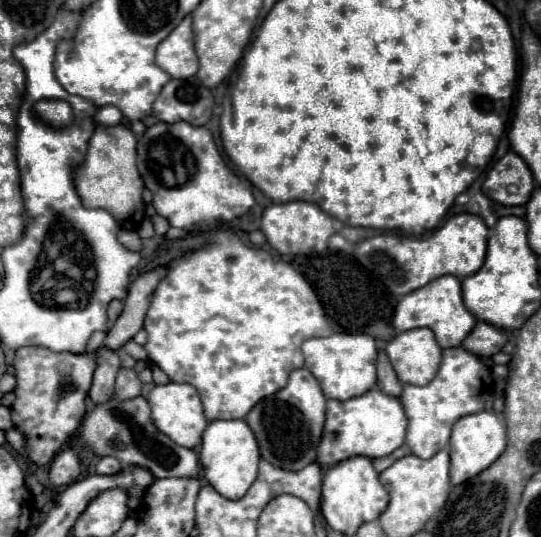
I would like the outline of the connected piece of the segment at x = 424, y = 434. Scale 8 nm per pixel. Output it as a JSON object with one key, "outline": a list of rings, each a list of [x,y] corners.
{"outline":[[[447,348],[443,350],[443,362],[437,376],[425,386],[403,384],[401,402],[409,418],[405,444],[419,458],[431,458],[439,450],[449,446],[449,436],[453,424],[467,414],[477,414],[485,410],[485,402],[493,392],[491,372],[465,348]]]}

